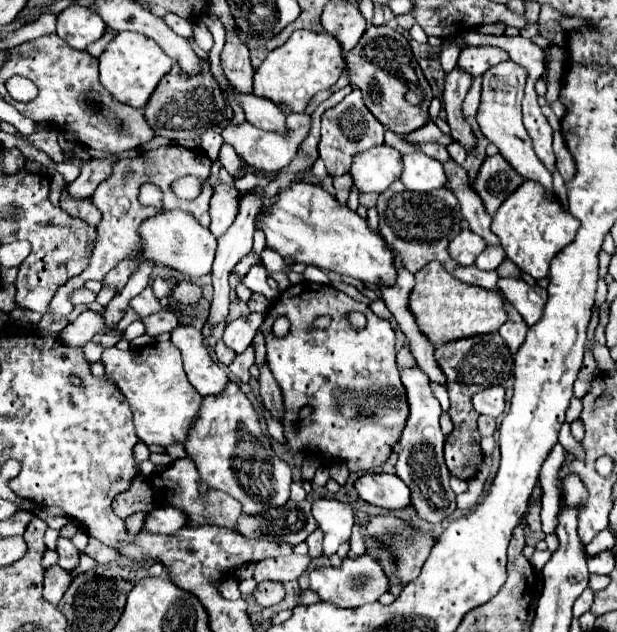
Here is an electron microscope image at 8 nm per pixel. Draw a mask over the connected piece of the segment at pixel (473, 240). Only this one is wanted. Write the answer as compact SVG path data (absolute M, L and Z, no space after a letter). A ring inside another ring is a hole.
M462 230L448 246L448 252L452 260L456 260L460 266L470 266L478 258L478 254L486 248L486 242L476 236L470 230Z

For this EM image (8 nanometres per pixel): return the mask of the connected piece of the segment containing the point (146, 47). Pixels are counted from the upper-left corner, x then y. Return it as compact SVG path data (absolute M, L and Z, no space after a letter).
M118 32L116 38L108 44L104 54L98 58L100 62L100 84L122 104L132 108L144 108L156 90L158 82L170 72L172 58L148 36L140 36L138 32Z

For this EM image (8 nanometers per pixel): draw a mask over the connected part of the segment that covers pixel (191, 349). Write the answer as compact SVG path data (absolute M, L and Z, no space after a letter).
M176 326L170 340L180 348L188 380L202 396L218 396L228 386L228 374L212 360L194 326Z

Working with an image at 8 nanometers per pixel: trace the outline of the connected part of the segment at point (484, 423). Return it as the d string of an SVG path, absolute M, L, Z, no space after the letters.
M480 416L478 418L478 432L480 432L480 436L492 436L496 432L496 420L490 416Z

